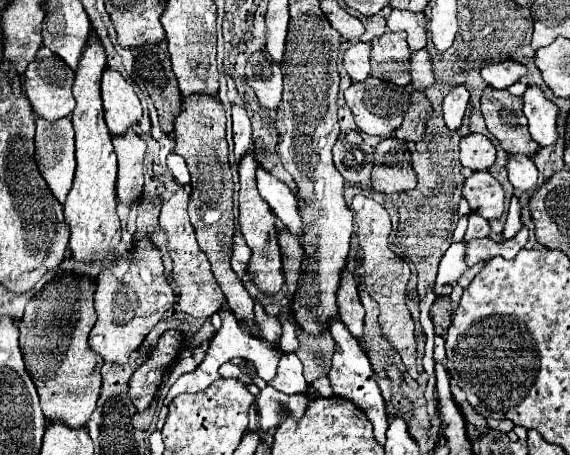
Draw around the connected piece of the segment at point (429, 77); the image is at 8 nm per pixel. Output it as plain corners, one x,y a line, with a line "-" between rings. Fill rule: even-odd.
425,49
415,51
411,55
409,63
411,63
411,67
409,67
411,69
411,87
415,91
423,91
431,83
435,83
433,67
431,67
431,61
429,61
429,53

